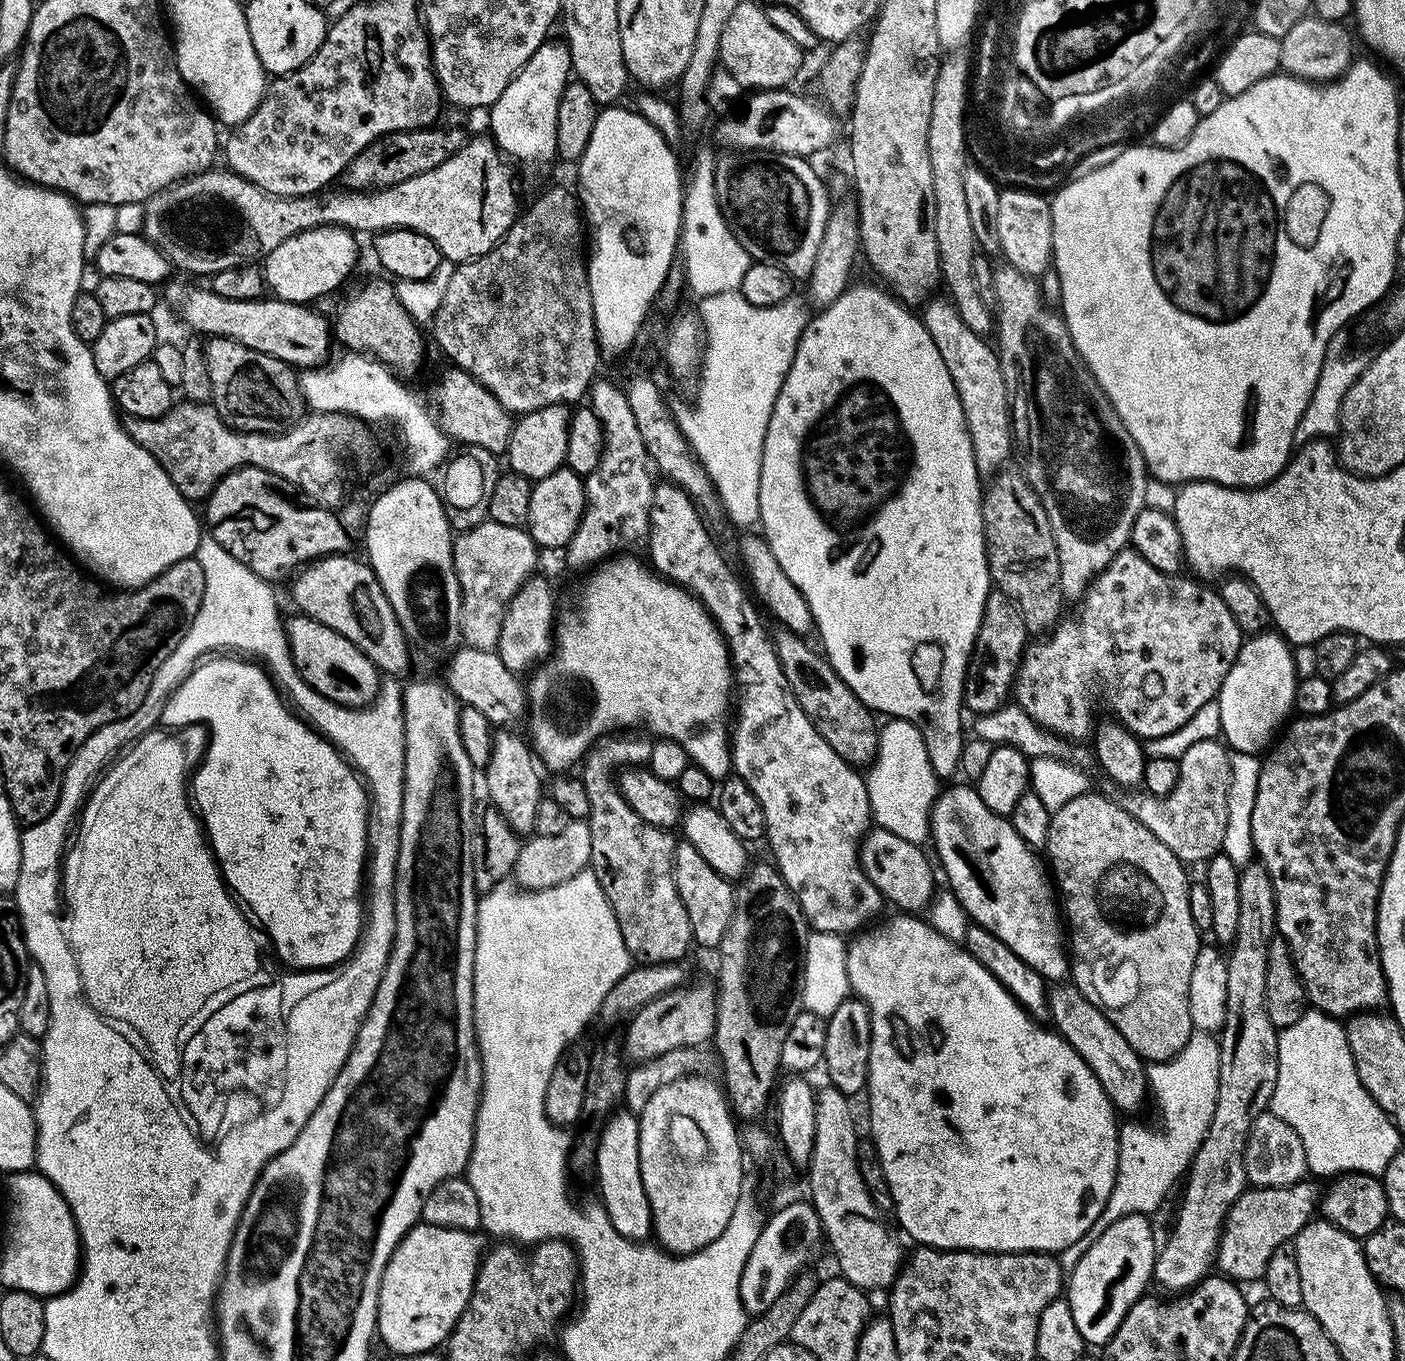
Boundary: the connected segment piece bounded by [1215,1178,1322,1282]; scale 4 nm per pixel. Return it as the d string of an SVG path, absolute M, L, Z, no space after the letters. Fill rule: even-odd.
M1305 1178L1288 1188L1249 1187L1230 1206L1224 1219L1224 1230L1216 1248L1215 1267L1233 1281L1256 1280L1264 1275L1274 1250L1295 1241L1298 1235L1314 1219L1322 1199L1322 1188Z

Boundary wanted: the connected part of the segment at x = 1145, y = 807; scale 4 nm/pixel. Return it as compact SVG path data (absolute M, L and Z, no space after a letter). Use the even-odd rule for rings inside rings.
M1219 739L1198 742L1180 757L1180 781L1168 796L1152 796L1143 790L1132 790L1122 803L1142 826L1146 826L1185 865L1199 865L1217 855L1226 838L1228 791L1232 780L1229 749Z

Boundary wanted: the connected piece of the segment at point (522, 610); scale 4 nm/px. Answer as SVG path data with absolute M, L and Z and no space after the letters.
M534 574L520 587L518 594L514 594L502 617L502 630L494 649L502 658L502 666L517 674L527 673L533 666L539 665L554 647L554 617L558 607L547 578L540 575Z

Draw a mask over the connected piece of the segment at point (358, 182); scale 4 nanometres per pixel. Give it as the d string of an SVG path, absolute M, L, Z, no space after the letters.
M415 128L409 132L391 132L366 146L348 163L342 173L343 187L357 192L366 192L378 188L398 186L398 182L406 182L406 178L418 178L418 174L426 174L426 170L434 170L434 166L442 166L446 158L450 158L462 150L470 139L469 133L460 128Z

